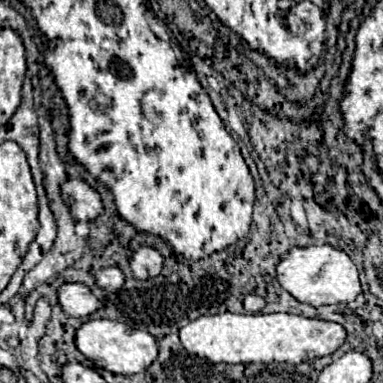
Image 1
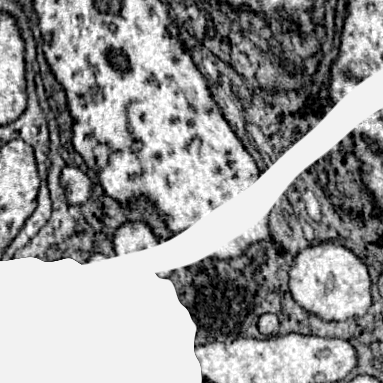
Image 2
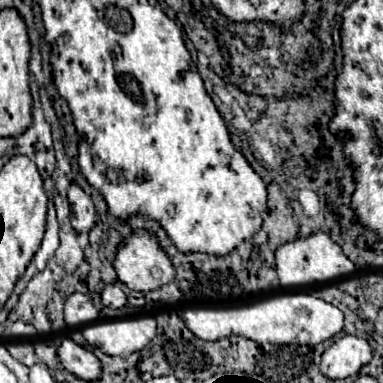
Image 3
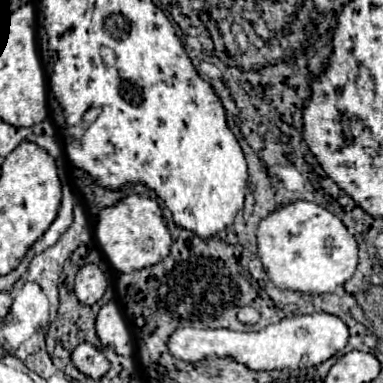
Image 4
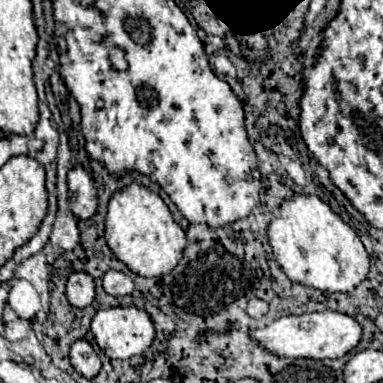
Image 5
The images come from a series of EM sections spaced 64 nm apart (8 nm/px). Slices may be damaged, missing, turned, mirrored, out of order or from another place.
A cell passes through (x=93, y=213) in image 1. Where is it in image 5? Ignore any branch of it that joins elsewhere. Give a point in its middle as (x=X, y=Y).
(x=83, y=197)

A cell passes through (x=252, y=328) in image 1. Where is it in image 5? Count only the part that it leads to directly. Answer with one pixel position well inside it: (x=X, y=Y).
(x=329, y=334)

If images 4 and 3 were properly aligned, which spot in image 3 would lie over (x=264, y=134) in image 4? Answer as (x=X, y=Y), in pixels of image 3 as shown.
(x=284, y=151)

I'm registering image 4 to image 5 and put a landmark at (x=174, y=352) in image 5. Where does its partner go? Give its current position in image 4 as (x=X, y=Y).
(x=153, y=355)

